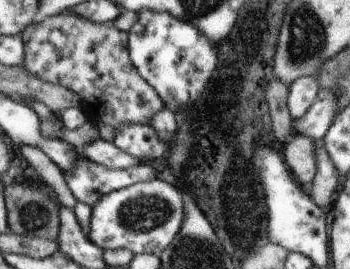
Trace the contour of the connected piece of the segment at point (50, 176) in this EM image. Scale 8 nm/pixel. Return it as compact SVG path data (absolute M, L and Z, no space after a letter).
M26 144L18 146L18 153L23 156L25 164L30 164L42 180L54 189L63 206L73 208L76 205L78 199L64 178L64 171L46 153Z

